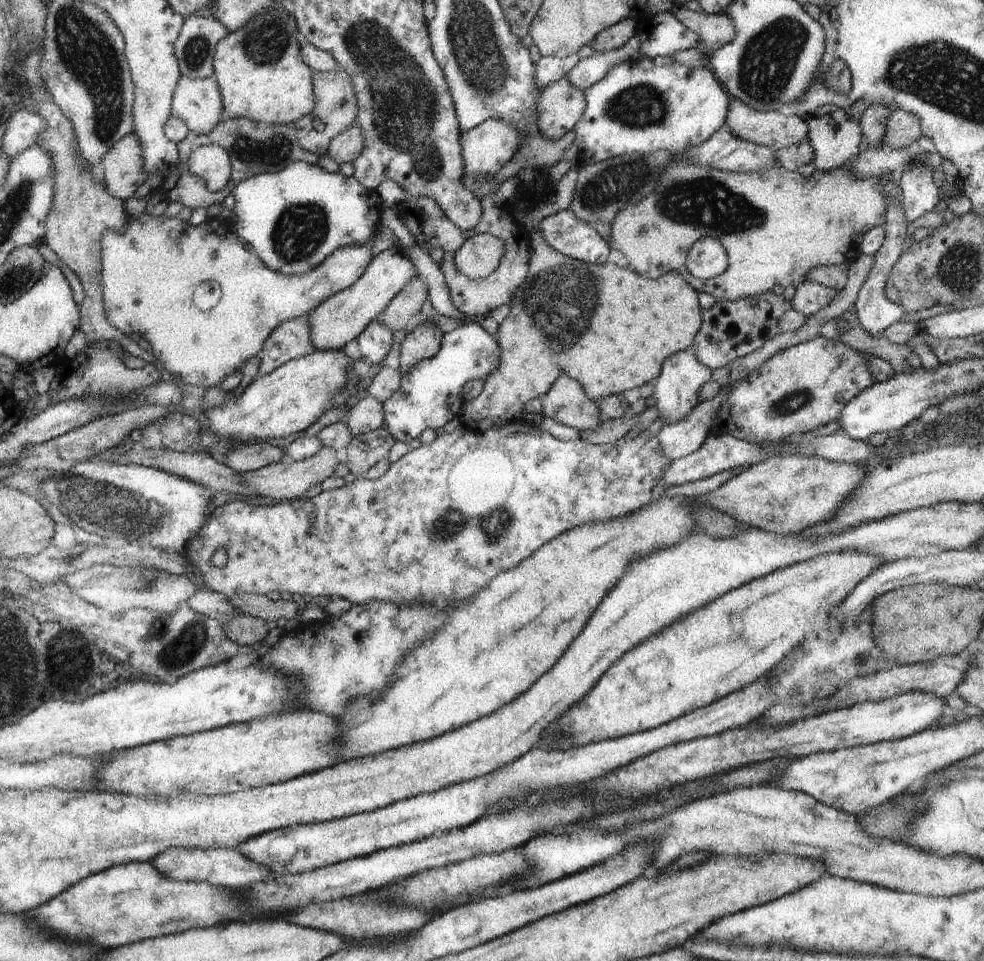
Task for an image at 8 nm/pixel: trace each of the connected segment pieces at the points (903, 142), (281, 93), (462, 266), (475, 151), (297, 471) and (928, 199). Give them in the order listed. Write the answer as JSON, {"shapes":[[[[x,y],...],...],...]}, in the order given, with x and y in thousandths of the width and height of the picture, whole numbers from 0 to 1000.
{"shapes":[[[[908,111],[902,122],[896,151],[907,155],[923,154],[932,151],[937,140],[935,123],[931,119]]],[[[280,3],[278,10],[260,15],[244,31],[224,41],[218,48],[215,81],[226,99],[226,125],[244,122],[272,131],[291,130],[317,119],[320,73],[311,69],[305,58],[303,35],[299,19]]],[[[496,242],[479,246],[462,262],[465,281],[482,292],[499,286],[512,268],[512,252]]],[[[510,123],[494,125],[480,135],[470,137],[472,182],[508,179],[527,154],[526,135]]],[[[332,465],[325,466],[325,470],[321,470],[315,477],[307,478],[295,483],[280,482],[260,488],[258,491],[244,492],[246,499],[250,502],[250,506],[254,506],[254,510],[258,508],[260,516],[272,516],[278,520],[293,521],[301,519],[313,512],[317,506],[327,504],[331,497],[339,495],[339,489],[343,484],[340,469]]],[[[931,169],[923,177],[917,177],[915,184],[912,184],[917,200],[917,219],[923,233],[949,219],[955,210],[955,196],[949,193],[947,181],[941,171]]]]}

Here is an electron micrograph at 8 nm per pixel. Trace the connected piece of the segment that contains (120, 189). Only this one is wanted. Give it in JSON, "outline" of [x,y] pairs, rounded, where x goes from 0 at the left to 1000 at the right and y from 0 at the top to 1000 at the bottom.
{"outline":[[[135,137],[118,148],[102,166],[106,177],[106,194],[116,206],[128,209],[150,185],[146,177],[146,158]]]}

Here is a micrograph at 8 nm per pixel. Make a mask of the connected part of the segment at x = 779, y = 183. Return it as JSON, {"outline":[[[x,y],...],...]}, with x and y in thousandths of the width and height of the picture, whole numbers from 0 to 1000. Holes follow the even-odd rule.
{"outline":[[[687,169],[671,181],[667,196],[652,210],[638,212],[626,223],[620,233],[618,256],[634,264],[637,276],[654,289],[667,290],[683,282],[690,283],[707,304],[724,306],[730,313],[768,308],[789,298],[809,300],[821,292],[821,282],[829,277],[866,274],[873,264],[878,243],[899,233],[900,206],[894,194],[894,184],[872,185],[858,174],[816,184],[793,173],[776,179],[748,180]],[[715,246],[728,248],[741,271],[741,278],[723,289],[703,287],[697,279],[701,258]]]}

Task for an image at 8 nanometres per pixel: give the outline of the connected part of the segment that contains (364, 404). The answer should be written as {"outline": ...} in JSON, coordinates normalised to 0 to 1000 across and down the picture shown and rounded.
{"outline":[[[374,410],[354,428],[349,438],[361,455],[386,445],[390,435],[389,419]]]}

